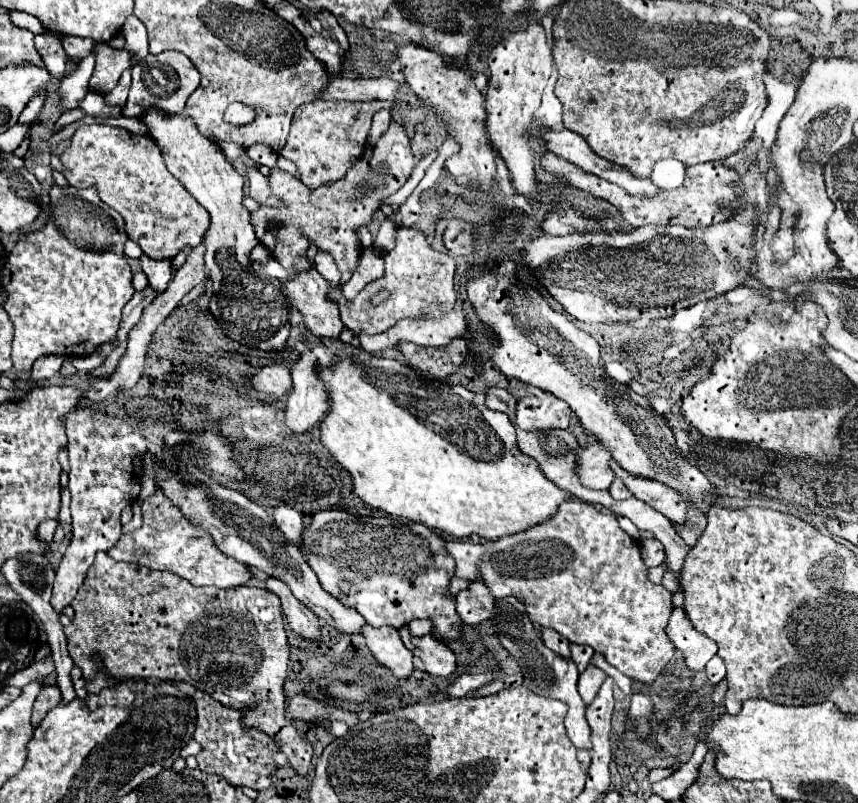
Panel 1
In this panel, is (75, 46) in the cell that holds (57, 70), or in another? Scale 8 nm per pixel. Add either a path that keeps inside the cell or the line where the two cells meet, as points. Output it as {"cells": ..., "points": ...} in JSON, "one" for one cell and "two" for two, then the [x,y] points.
{"cells":"two","points":[[58,36],[62,40],[64,49],[66,50],[66,53],[69,55],[69,58]]}

